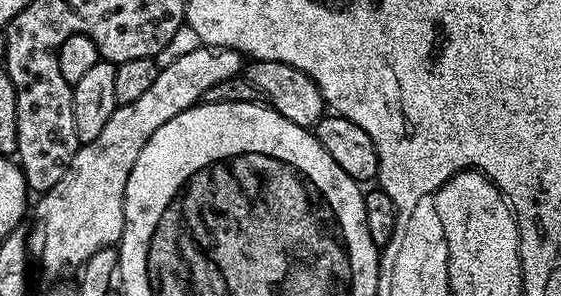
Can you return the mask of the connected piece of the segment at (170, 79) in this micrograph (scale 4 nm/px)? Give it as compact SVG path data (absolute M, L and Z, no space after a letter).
M201 45L192 53L183 54L178 61L160 69L154 85L138 101L119 104L94 141L81 143L74 161L62 173L62 181L43 192L34 203L36 220L30 223L30 243L33 248L40 247L40 267L46 274L60 275L71 267L79 269L98 249L119 244L124 232L124 190L138 153L166 121L197 106L206 89L218 85L218 81L237 78L242 71L240 62L240 52L229 47Z

